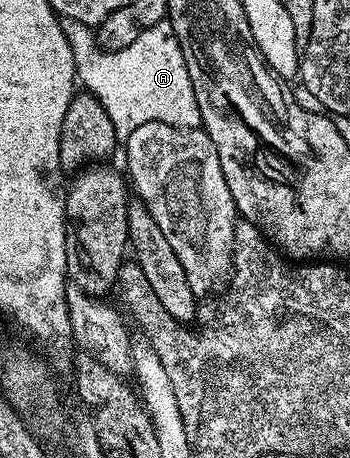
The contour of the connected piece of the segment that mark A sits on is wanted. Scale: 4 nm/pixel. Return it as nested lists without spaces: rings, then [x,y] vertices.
[[[72,18],[62,19],[65,40],[69,40],[69,48],[73,48],[75,73],[82,89],[91,94],[105,112],[109,112],[109,120],[115,125],[116,139],[126,140],[133,132],[146,122],[171,124],[183,129],[196,129],[202,125],[200,109],[193,95],[193,84],[189,79],[188,66],[185,64],[184,53],[181,52],[177,36],[172,30],[170,19],[163,19],[141,32],[140,36],[130,45],[128,51],[106,51],[97,48],[97,34],[94,29],[81,24]]]

